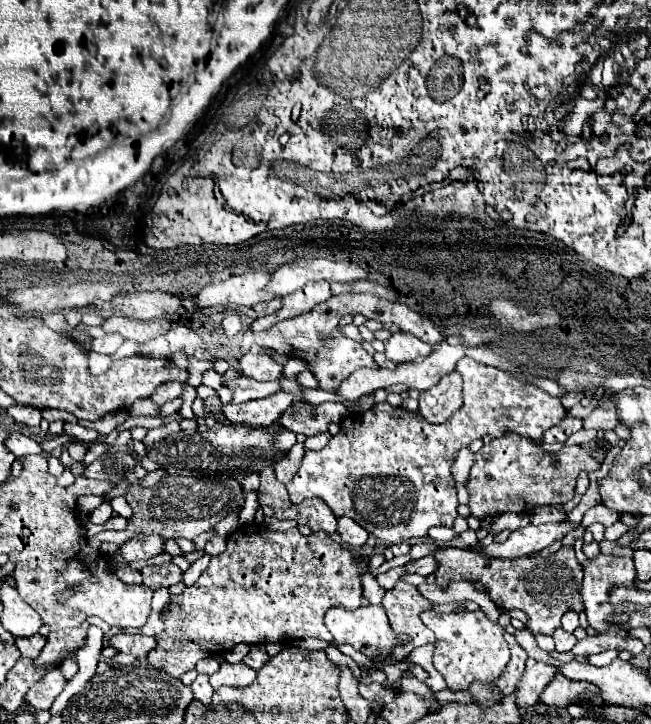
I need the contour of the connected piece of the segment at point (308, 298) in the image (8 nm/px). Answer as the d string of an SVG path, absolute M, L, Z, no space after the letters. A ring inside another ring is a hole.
M320 280L320 282L308 282L304 288L296 290L294 294L288 294L282 298L282 308L276 310L274 314L268 314L264 318L258 318L252 322L252 330L266 330L270 326L274 326L276 322L280 320L286 320L286 318L294 318L294 316L300 316L308 310L312 310L316 304L328 300L332 296L330 292L330 284Z

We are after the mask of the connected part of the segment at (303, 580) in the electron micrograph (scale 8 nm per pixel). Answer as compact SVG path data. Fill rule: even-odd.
M264 524L240 526L228 536L226 550L210 560L210 566L202 572L198 582L186 588L182 594L170 598L162 612L164 630L156 634L158 646L148 654L148 662L154 668L166 670L170 676L180 678L184 672L192 670L198 660L218 656L240 642L266 644L310 637L331 642L332 634L324 624L326 610L332 606L352 606L354 610L362 604L362 572L358 560L360 556L356 552L344 548L326 532L304 536L298 532L298 528L288 532L274 532L264 528ZM258 564L262 564L262 572L256 574L254 568Z

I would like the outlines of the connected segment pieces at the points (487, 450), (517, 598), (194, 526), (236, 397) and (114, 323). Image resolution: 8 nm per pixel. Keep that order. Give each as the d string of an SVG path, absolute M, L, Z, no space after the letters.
M514 432L494 438L476 452L476 460L470 468L466 488L470 492L472 516L498 516L504 512L532 512L530 508L544 504L564 504L572 500L576 480L580 472L600 470L600 462L592 458L592 452L602 452L608 448L604 438L598 438L594 448L584 446L564 446L560 452L544 452L530 438L518 436Z
M438 546L432 554L438 562L438 570L434 572L436 582L446 586L448 580L480 580L488 586L490 600L502 610L524 610L528 614L526 628L532 634L552 634L560 626L560 616L568 610L582 612L583 599L580 590L583 584L583 568L574 556L572 546L562 546L558 552L542 556L528 556L528 558L514 558L508 562L500 562L496 558L484 558L468 548L454 548L454 546Z
M164 476L152 488L144 488L138 482L132 484L126 494L126 500L134 510L132 524L124 532L100 532L90 538L88 544L96 552L100 550L102 542L120 544L126 542L130 536L136 536L138 532L156 532L162 534L164 540L178 536L192 540L198 534L210 530L228 512L240 512L244 504L244 488L238 480L228 476Z
M234 378L226 384L232 390L232 404L242 404L280 390L278 382L256 382L252 378Z
M110 316L102 322L104 332L120 332L124 338L132 338L138 342L148 342L160 334L166 334L170 326L172 324L164 318L142 322L142 320L134 320L126 316Z

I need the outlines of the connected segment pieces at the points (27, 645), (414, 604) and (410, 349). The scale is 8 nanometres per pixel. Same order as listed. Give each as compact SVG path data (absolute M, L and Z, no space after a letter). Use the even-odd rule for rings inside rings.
M36 632L36 634L30 636L30 638L16 638L18 650L20 650L24 656L30 656L30 658L36 658L36 656L42 652L44 644L46 644L46 638L44 638L40 632Z
M396 582L396 586L384 594L382 605L386 610L390 624L392 624L392 630L394 630L396 636L398 636L398 644L392 648L390 654L378 654L378 658L374 660L376 664L396 664L396 662L408 658L414 648L432 642L432 630L428 630L428 628L424 626L424 622L420 620L420 612L422 612L422 610L430 610L430 608L432 608L432 602L430 602L428 598L424 598L424 596L418 592L416 586L410 586L410 584L404 584L404 582ZM404 636L408 636L410 640L406 642Z
M394 332L384 342L384 346L386 346L386 352L384 352L386 358L396 364L420 360L432 352L432 346L428 346L426 342L422 342L414 334L406 334L406 332Z

